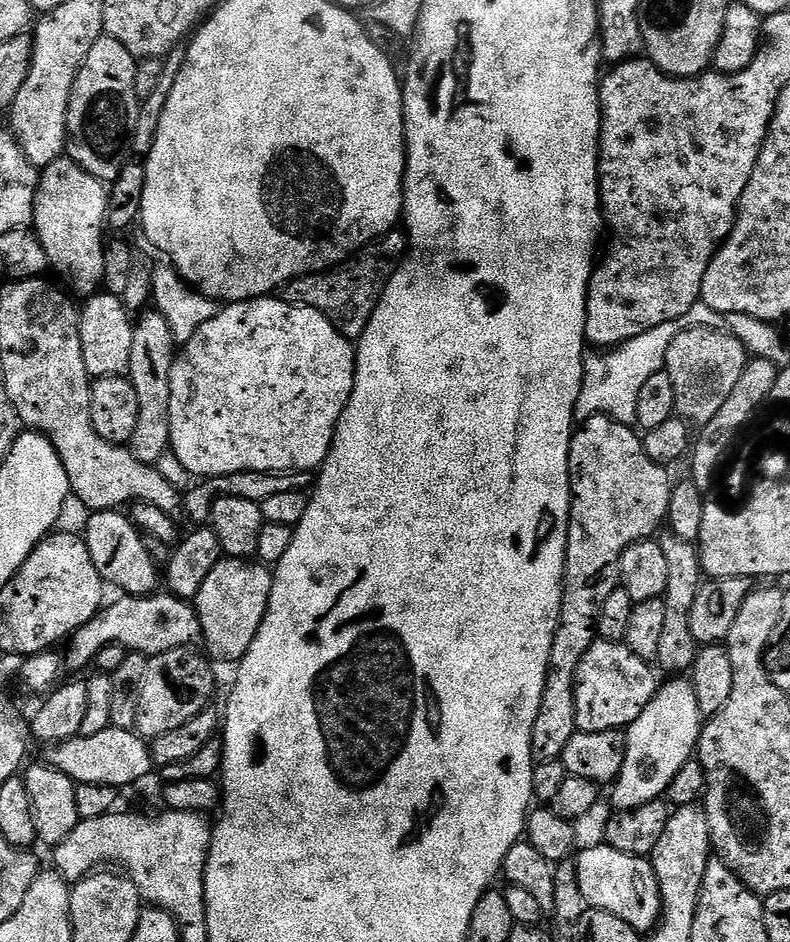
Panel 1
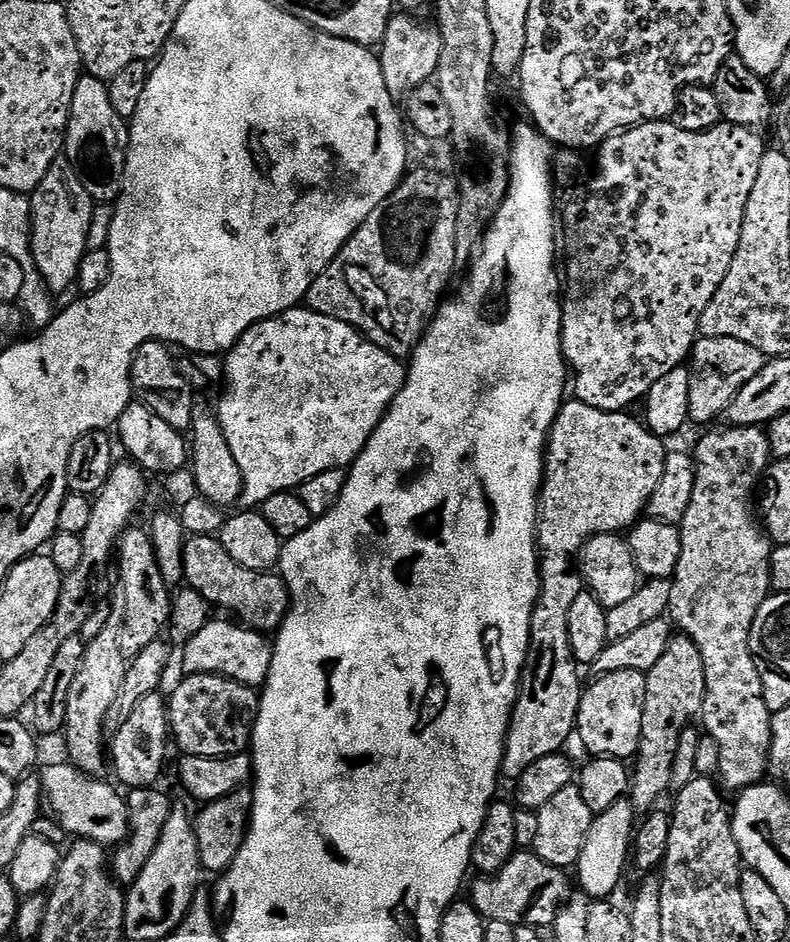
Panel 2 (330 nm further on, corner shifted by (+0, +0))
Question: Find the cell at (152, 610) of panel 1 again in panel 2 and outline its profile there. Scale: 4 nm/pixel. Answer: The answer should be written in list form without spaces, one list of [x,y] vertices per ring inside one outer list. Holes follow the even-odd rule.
[[[219,618],[209,620],[206,626],[202,626],[200,633],[194,634],[194,638],[190,638],[190,642],[182,646],[185,668],[183,671],[190,676],[194,674],[225,676],[242,682],[247,688],[263,689],[270,674],[273,641],[263,632],[257,632],[243,623],[228,620]]]

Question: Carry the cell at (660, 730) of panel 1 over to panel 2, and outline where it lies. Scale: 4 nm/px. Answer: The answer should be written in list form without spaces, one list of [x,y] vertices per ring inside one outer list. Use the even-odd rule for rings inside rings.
[[[625,798],[614,802],[610,810],[599,813],[590,826],[590,834],[586,834],[586,846],[582,846],[580,861],[574,872],[580,875],[578,888],[593,901],[611,897],[611,892],[620,884],[624,876],[624,867],[630,864],[630,849],[634,844],[634,833],[638,827],[638,813],[631,799]]]

